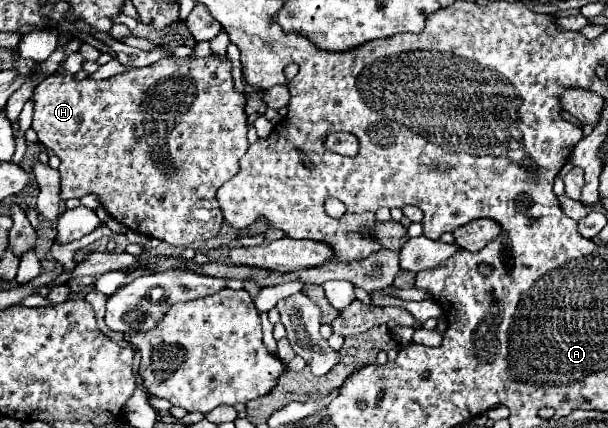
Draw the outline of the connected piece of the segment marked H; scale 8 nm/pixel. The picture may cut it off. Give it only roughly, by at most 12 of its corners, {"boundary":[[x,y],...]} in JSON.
{"boundary":[[230,60],[32,94],[62,200],[186,246],[248,148]]}

